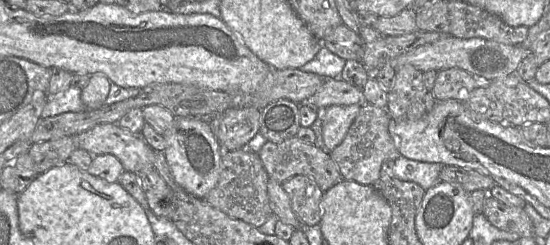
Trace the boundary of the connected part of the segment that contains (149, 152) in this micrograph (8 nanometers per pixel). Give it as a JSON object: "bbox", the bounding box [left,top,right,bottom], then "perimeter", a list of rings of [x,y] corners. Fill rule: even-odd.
{"bbox":[74,123,154,173],"perimeter":[[[104,123],[74,136],[79,149],[91,153],[93,156],[111,154],[117,157],[126,171],[139,173],[143,168],[154,167],[154,150],[147,144],[141,134],[133,134],[121,128],[116,123]]]}

